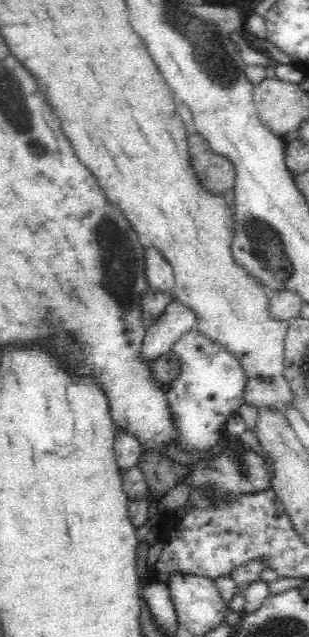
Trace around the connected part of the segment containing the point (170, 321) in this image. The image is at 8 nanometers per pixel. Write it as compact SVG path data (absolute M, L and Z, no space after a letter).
M173 300L160 318L147 329L140 355L145 360L155 360L172 350L180 336L195 329L196 317L190 308Z

